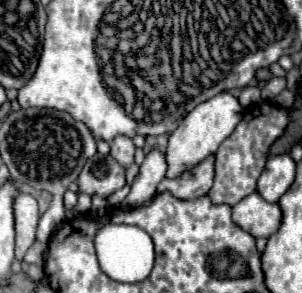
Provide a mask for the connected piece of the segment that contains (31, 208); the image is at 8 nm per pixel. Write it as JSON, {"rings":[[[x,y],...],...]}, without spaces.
{"rings":[[[30,194],[16,198],[16,258],[22,260],[28,248],[36,242],[36,226],[40,220],[38,202]]]}

